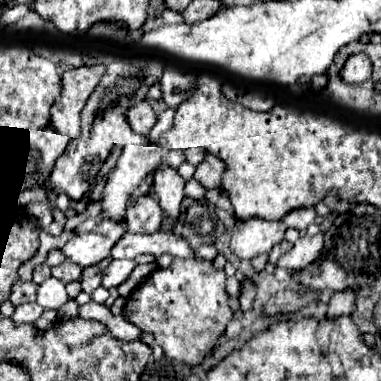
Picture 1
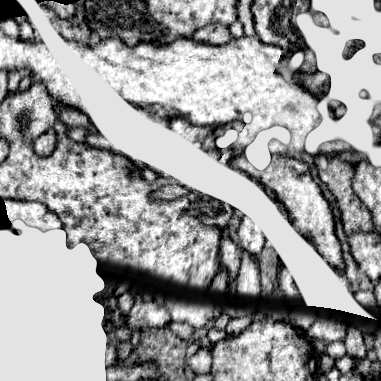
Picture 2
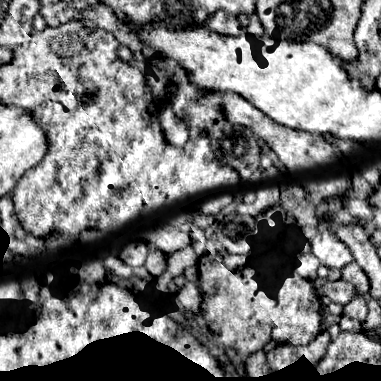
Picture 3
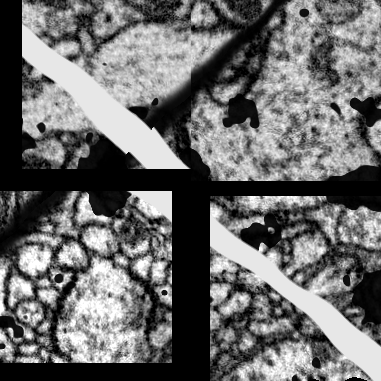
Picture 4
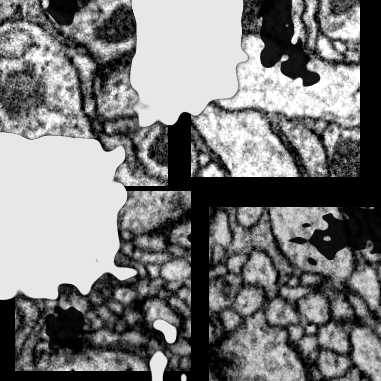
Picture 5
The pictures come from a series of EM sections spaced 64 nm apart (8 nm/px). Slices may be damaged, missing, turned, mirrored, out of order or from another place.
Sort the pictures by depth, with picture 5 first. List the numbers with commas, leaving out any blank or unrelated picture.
5, 4, 3, 2, 1

